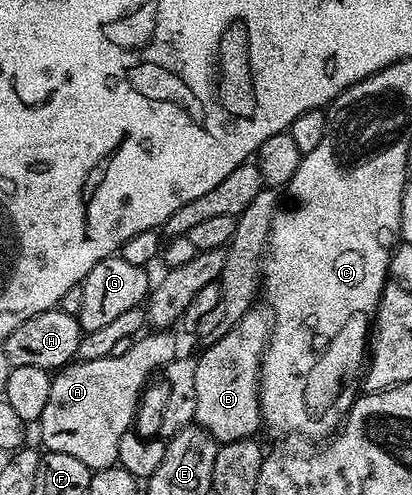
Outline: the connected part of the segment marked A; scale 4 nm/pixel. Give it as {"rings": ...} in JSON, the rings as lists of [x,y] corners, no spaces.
{"rings":[[[157,329],[149,333],[153,335],[142,334],[140,337],[134,338],[131,349],[123,357],[108,355],[95,361],[83,359],[60,368],[53,375],[51,397],[47,397],[47,405],[43,408],[39,420],[41,439],[45,442],[44,450],[68,453],[71,457],[83,461],[83,465],[87,465],[92,472],[118,466],[119,441],[122,439],[123,433],[127,433],[134,426],[133,418],[137,415],[137,402],[141,399],[141,390],[144,389],[149,374],[156,367],[164,368],[178,358],[177,339],[172,335],[173,333],[169,329]]]}

